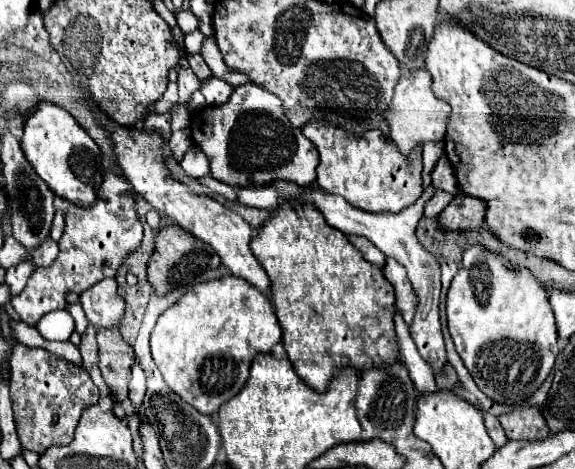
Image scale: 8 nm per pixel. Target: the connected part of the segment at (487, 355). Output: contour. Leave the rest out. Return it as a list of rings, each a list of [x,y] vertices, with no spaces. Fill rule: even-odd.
[[[470,246],[460,262],[460,270],[452,280],[446,298],[448,330],[456,352],[472,374],[476,386],[494,402],[524,404],[548,378],[558,356],[558,332],[546,290],[528,274],[528,270],[510,268],[504,258],[486,252],[482,246]]]

